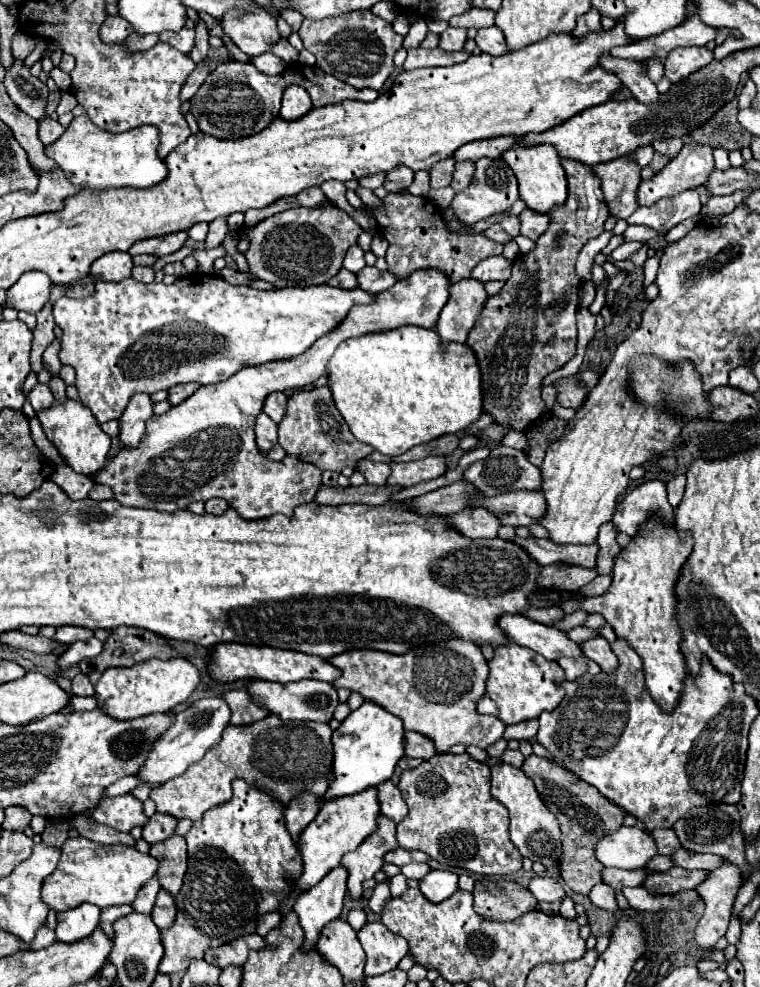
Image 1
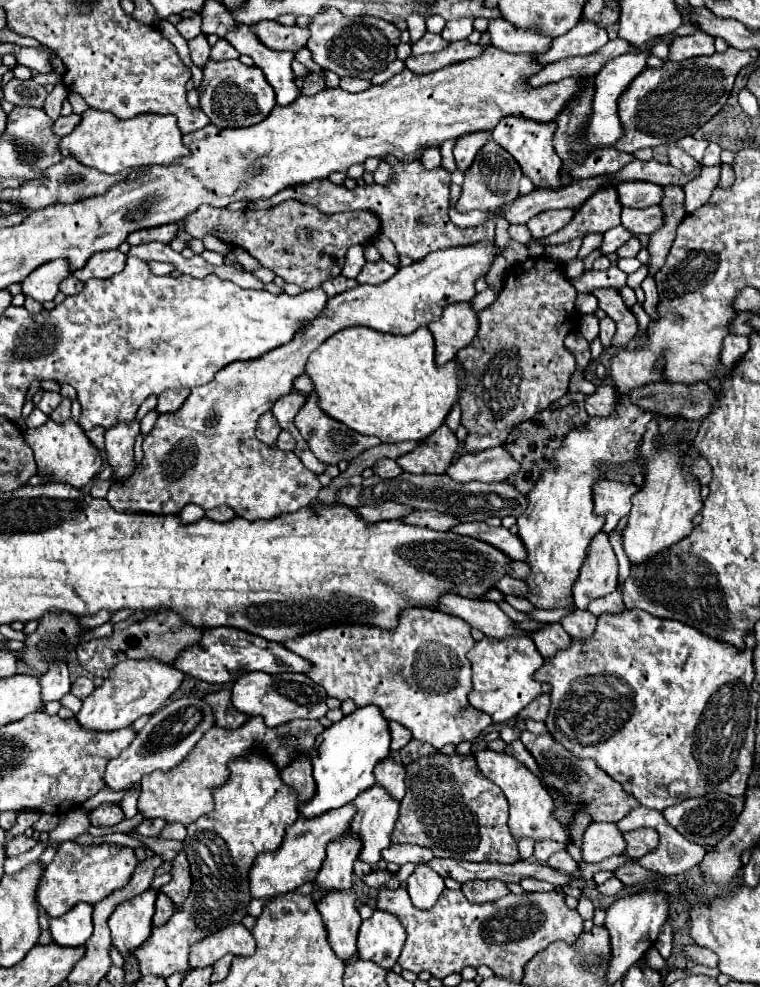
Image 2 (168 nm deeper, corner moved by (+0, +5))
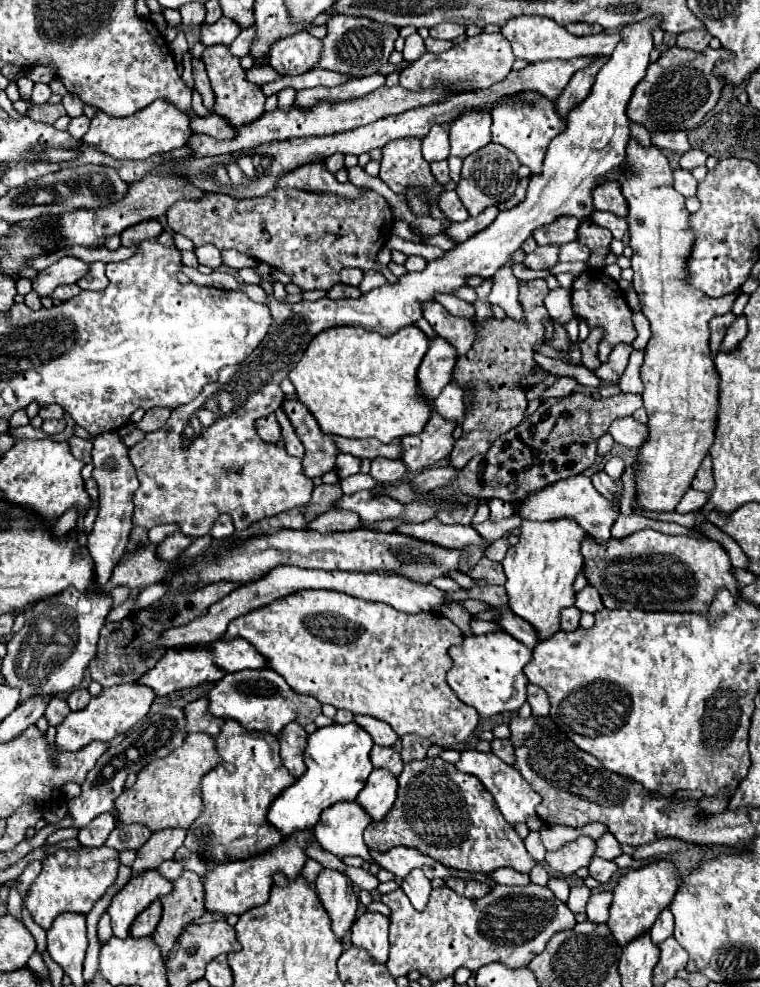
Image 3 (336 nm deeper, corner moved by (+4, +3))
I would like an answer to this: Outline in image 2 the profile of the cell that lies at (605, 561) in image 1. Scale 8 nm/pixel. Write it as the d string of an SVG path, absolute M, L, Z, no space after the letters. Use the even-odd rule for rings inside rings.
M600 532L592 542L584 568L572 588L574 606L584 610L590 600L614 592L616 584L618 584L618 560L612 552L608 536Z

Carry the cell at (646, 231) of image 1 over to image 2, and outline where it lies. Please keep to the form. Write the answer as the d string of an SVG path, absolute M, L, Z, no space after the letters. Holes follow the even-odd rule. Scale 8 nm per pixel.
M622 226L612 228L612 230L604 232L604 236L602 236L602 244L600 244L600 252L602 252L602 254L616 252L616 250L618 250L626 240L630 240L630 238L632 238L632 234L626 232Z

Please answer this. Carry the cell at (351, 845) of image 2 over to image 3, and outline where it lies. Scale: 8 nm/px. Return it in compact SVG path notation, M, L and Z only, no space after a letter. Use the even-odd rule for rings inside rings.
M338 802L324 810L320 822L314 826L314 836L326 852L340 860L359 856L372 863L374 859L364 844L364 830L370 822L370 816L356 802Z

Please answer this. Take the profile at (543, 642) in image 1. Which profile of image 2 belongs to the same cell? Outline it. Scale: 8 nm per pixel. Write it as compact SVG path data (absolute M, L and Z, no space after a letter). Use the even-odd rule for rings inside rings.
M442 596L430 610L444 612L448 616L456 616L470 624L472 628L484 632L486 636L492 638L504 638L512 634L522 634L520 630L514 628L514 622L498 608L496 602L488 600L472 600L464 596Z

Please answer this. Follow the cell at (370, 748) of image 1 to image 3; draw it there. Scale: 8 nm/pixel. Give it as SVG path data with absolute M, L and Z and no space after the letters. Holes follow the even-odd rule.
M330 724L318 728L308 736L306 744L306 774L300 776L288 790L284 790L268 810L268 822L284 836L296 830L310 830L320 820L320 814L336 802L352 802L364 788L368 774L374 770L370 750L374 748L372 736L358 724Z

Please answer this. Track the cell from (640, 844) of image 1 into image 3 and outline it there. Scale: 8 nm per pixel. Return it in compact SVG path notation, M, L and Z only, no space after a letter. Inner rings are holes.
M580 836L564 844L556 852L546 852L546 864L564 876L570 876L578 868L588 866L594 854L596 854L596 840L590 836Z

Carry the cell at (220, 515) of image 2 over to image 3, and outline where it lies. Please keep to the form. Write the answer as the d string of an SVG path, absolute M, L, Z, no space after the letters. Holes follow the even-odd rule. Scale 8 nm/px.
M220 514L220 518L216 518L212 530L210 530L212 538L214 540L222 540L222 538L228 538L234 534L234 524L232 524L232 518L226 516L226 514Z

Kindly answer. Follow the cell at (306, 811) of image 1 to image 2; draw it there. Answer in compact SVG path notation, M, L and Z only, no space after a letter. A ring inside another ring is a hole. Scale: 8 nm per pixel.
M298 756L282 770L282 780L292 786L298 794L298 802L310 800L314 796L314 778L312 778L312 764L308 756Z

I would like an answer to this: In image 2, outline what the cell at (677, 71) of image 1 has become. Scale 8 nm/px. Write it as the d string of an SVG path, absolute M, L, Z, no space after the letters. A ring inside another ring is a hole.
M694 32L690 36L682 36L676 38L670 46L670 56L668 60L686 60L686 58L694 58L694 56L708 56L714 54L714 38L704 34L704 32Z

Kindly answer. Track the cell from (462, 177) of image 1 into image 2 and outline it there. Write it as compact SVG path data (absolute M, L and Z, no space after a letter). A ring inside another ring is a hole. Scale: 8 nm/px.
M472 132L466 136L456 138L454 144L454 158L458 164L458 170L468 170L474 156L478 154L478 150L482 148L482 144L490 138L490 132Z

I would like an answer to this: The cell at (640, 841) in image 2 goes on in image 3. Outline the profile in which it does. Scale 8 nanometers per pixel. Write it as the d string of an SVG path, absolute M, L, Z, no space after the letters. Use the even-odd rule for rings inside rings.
M606 832L596 844L598 844L596 856L604 858L604 860L616 860L622 854L622 844L616 842L616 838L610 832Z

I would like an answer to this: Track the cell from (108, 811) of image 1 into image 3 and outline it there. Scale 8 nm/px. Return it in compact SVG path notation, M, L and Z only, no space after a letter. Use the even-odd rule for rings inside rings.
M110 812L100 814L100 818L94 818L84 830L80 830L78 840L82 846L102 846L108 838L108 834L114 830L114 818Z

